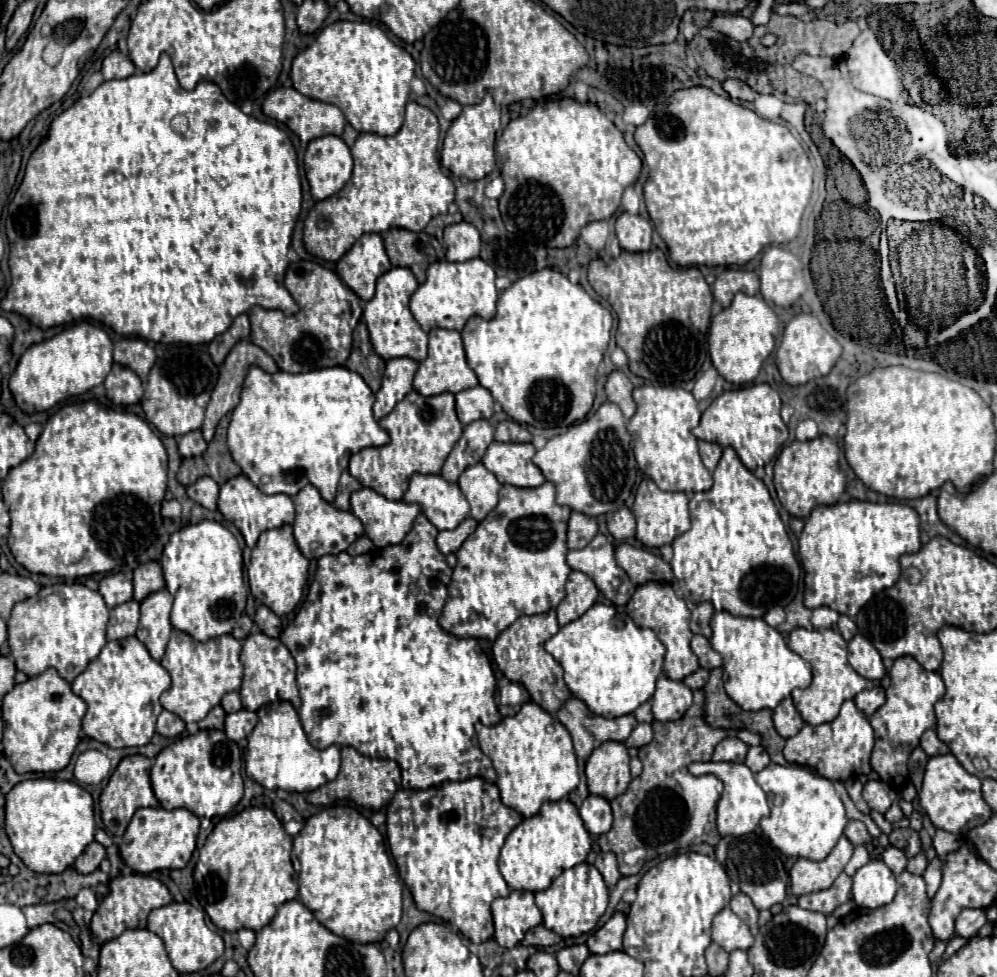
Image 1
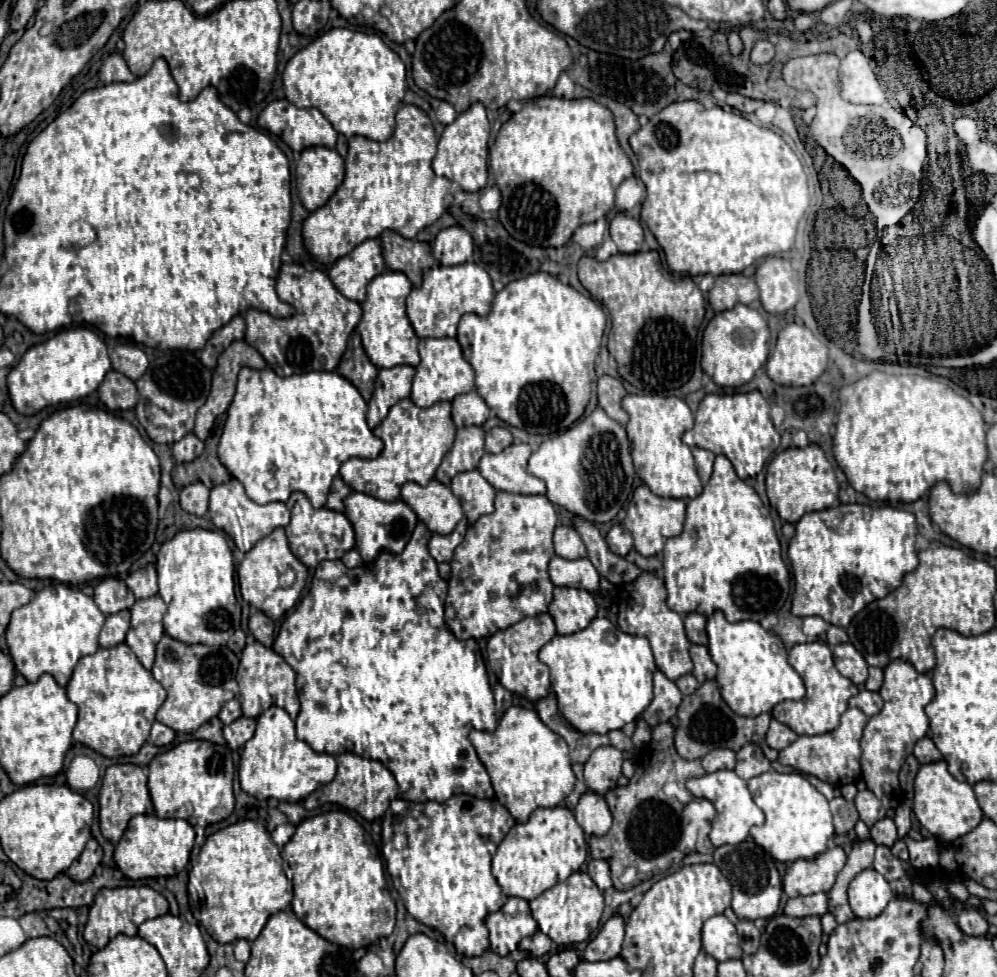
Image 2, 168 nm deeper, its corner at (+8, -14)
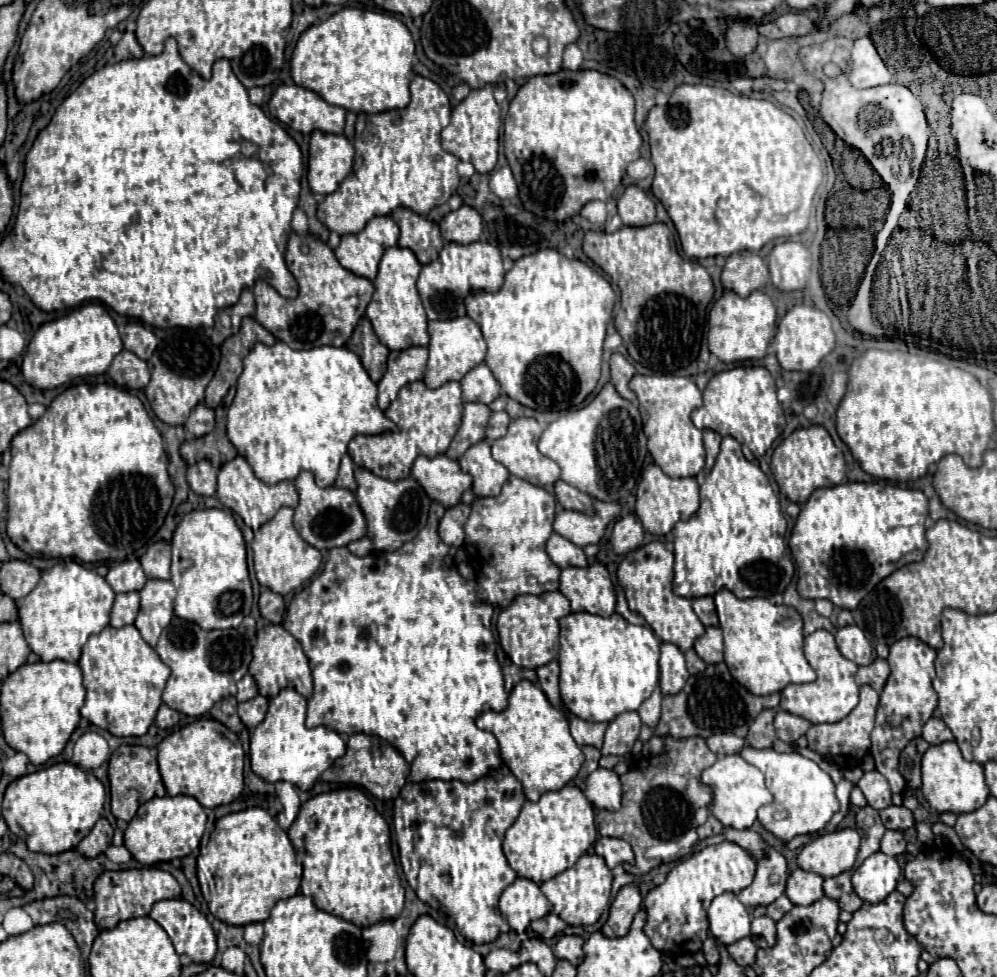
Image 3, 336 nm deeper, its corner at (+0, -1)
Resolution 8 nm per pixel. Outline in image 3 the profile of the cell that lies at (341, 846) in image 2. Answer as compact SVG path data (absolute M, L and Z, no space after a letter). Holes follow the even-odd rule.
M340 788L332 792L318 794L300 806L300 812L292 826L288 828L288 838L298 856L302 856L304 876L300 892L314 898L314 904L340 916L356 926L372 926L382 920L396 918L404 908L404 888L400 884L396 862L390 848L390 828L388 822L378 814L372 800L360 788Z

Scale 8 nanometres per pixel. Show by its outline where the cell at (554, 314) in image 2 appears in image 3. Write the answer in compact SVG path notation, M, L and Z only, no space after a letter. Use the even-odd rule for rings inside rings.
M544 248L516 260L512 270L506 272L506 282L498 292L480 290L468 294L466 310L484 334L488 344L486 364L500 382L502 392L540 412L566 412L580 406L600 378L602 342L608 320L612 318L614 300L616 294L610 282L594 268L582 260L570 260L554 248Z

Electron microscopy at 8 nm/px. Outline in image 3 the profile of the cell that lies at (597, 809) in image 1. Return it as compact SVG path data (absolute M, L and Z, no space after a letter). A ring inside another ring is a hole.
M596 768L586 778L586 798L600 810L618 810L622 800L620 778L614 770Z

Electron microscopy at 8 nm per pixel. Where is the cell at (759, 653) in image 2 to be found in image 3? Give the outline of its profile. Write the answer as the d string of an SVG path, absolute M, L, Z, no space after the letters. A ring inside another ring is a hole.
M720 590L716 596L720 628L724 632L724 662L730 674L752 694L764 696L780 692L788 684L814 682L816 672L810 668L802 652L804 624L796 608L772 604L768 598L736 598L730 590Z

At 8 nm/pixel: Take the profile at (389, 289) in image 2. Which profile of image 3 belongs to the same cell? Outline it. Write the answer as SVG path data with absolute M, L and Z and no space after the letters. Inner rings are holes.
M392 246L384 252L378 276L374 278L374 296L366 308L366 316L374 326L376 336L390 350L406 350L410 346L428 346L428 330L426 330L426 312L420 302L416 280L420 274L420 262L416 262L416 254L412 250L404 250L400 246Z

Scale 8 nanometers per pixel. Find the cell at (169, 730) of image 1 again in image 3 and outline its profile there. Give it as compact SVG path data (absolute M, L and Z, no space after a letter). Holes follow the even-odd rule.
M162 704L158 708L158 714L156 714L156 726L158 728L174 728L178 724L178 720L180 720L180 714L176 710L168 708L166 704Z

